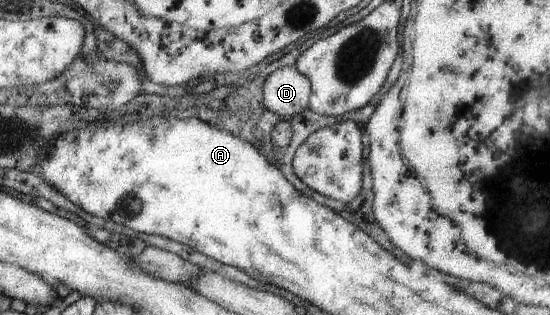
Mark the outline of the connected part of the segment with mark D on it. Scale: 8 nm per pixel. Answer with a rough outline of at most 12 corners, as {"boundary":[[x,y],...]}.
{"boundary":[[293,66],[262,86],[264,108],[288,120],[308,108],[310,83]]}

